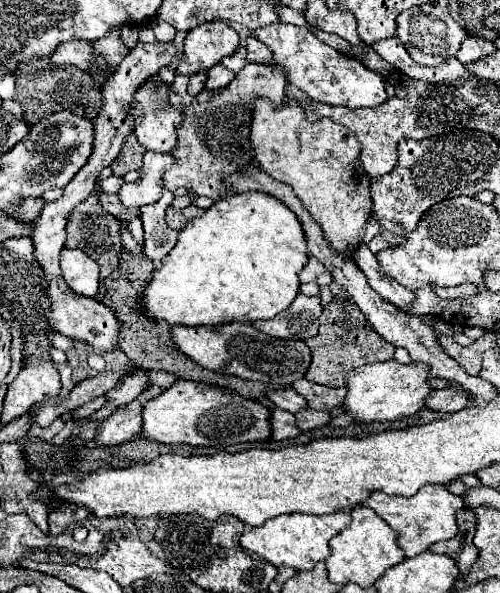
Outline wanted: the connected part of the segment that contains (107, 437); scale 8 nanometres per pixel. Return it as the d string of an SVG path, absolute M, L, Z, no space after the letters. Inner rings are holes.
M150 385L146 391L142 391L134 401L118 407L116 413L106 417L100 423L100 431L94 437L98 445L118 445L124 441L130 441L132 437L140 435L142 429L142 407L146 401L158 397L162 393L160 387Z

